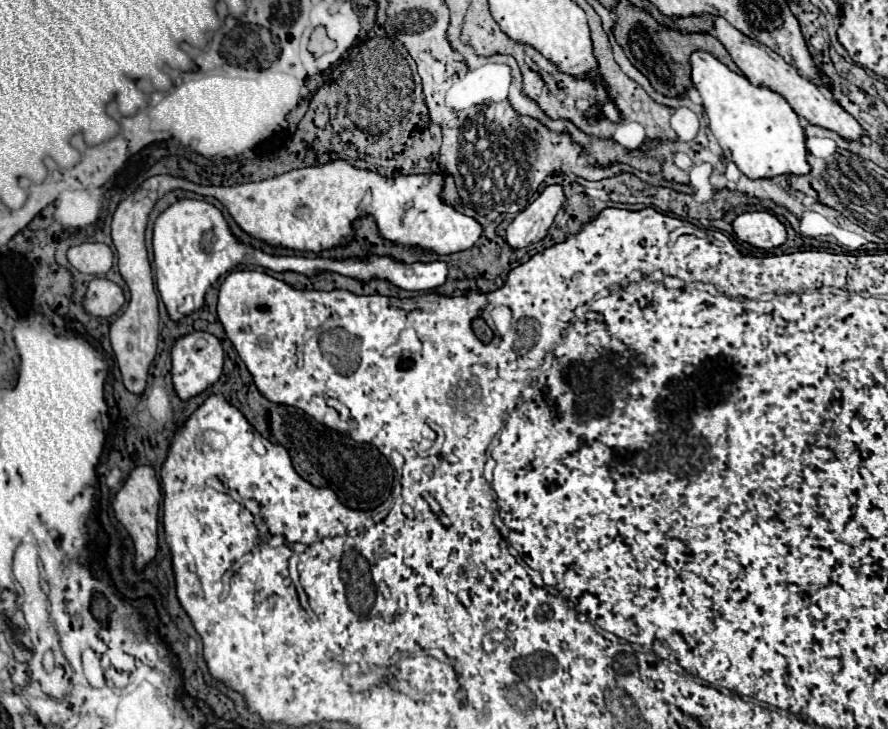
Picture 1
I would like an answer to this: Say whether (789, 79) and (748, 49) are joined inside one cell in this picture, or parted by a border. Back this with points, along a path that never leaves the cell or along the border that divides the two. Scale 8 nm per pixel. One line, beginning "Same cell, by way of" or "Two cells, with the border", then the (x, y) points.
Same cell, by way of (770, 62)

